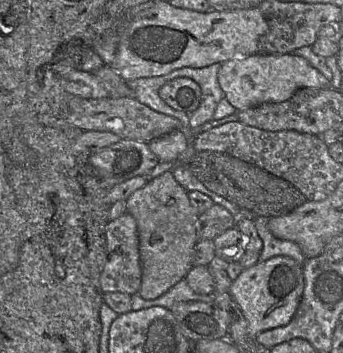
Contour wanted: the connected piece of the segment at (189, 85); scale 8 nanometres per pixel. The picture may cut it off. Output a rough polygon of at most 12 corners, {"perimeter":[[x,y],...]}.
{"perimeter":[[190,78],[165,83],[159,95],[173,109],[191,113],[201,88]]}

